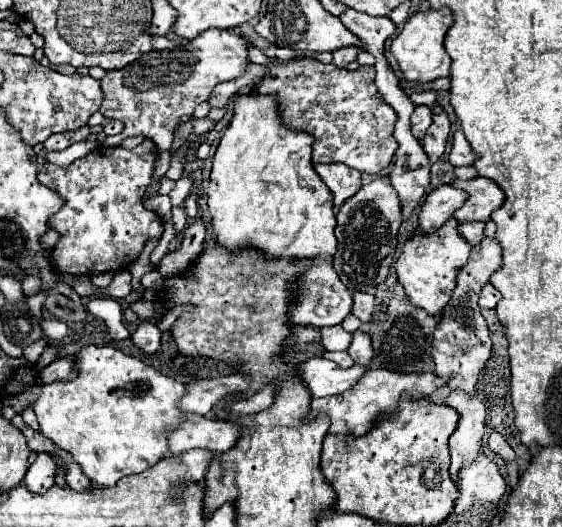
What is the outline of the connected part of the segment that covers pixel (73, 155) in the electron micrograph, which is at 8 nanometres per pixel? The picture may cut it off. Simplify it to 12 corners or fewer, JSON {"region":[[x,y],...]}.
{"region":[[78,142],[62,152],[48,152],[46,160],[68,166],[92,152],[98,142]]}

